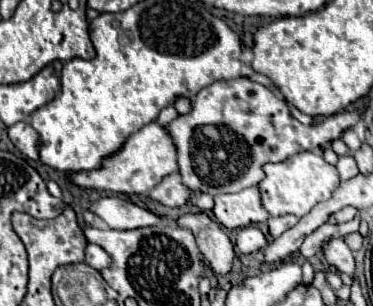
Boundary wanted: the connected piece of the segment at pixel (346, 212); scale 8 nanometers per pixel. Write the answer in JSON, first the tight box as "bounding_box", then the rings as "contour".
{"bounding_box":[329,207,357,223],"contour":[[[347,207],[347,209],[341,209],[341,211],[333,213],[333,215],[329,217],[329,223],[347,223],[347,221],[351,221],[355,215],[357,215],[357,209]]]}

